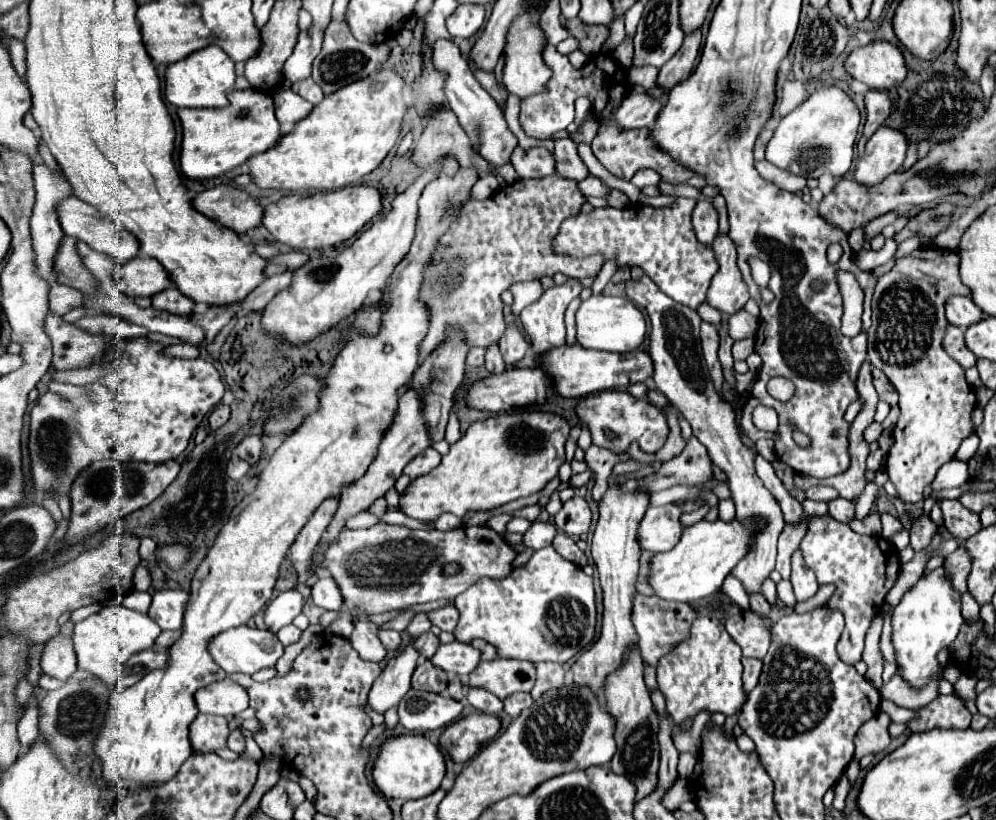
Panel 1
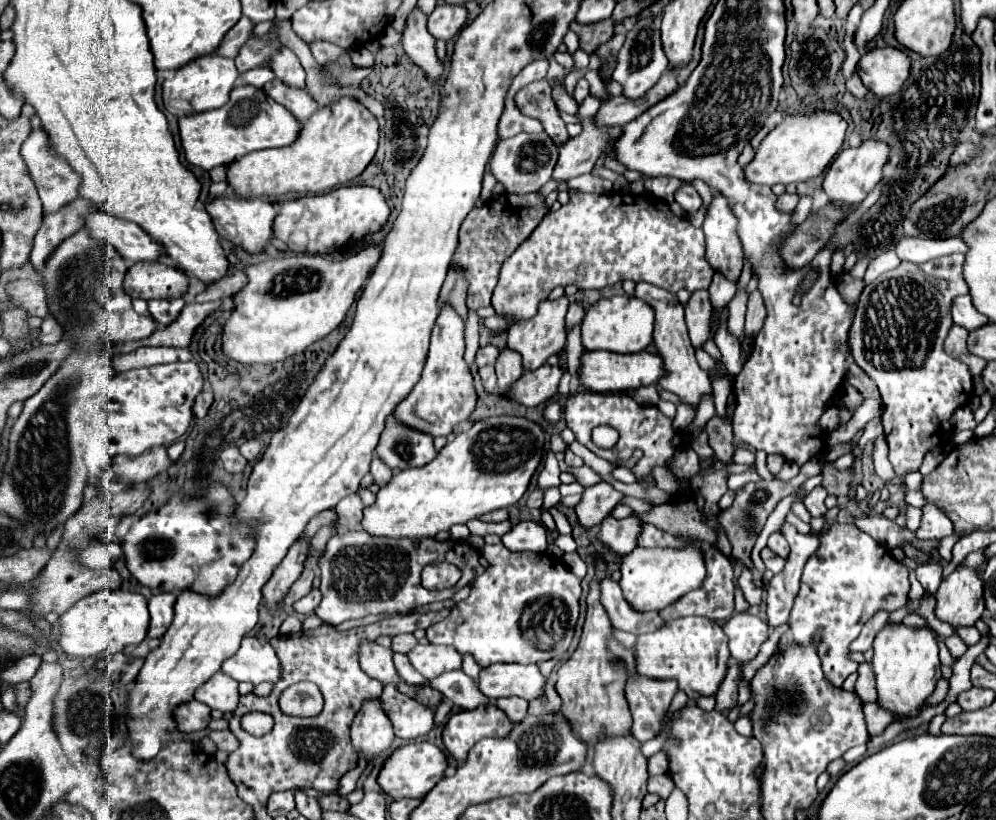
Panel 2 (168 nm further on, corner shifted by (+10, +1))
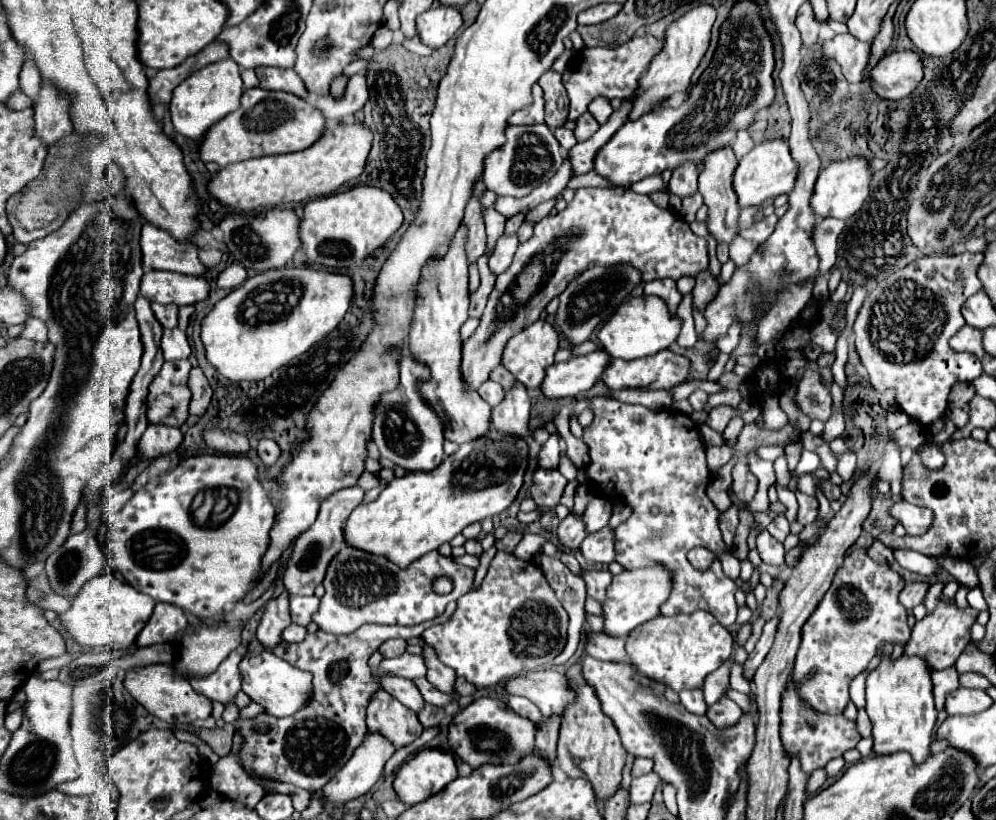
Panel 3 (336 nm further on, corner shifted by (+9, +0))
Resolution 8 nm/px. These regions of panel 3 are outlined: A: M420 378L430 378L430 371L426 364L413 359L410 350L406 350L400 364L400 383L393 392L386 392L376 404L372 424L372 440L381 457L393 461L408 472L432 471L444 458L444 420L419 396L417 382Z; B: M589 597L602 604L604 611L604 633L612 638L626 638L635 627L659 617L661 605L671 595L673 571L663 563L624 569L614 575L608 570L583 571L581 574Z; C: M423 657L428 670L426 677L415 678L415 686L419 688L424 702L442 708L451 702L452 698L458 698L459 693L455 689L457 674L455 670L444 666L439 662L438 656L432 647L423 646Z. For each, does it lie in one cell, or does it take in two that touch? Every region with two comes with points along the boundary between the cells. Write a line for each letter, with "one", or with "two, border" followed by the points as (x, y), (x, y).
A: one
B: two, border (613, 576), (606, 587), (605, 598), (602, 604)
C: two, border (425, 678), (439, 690), (452, 697)

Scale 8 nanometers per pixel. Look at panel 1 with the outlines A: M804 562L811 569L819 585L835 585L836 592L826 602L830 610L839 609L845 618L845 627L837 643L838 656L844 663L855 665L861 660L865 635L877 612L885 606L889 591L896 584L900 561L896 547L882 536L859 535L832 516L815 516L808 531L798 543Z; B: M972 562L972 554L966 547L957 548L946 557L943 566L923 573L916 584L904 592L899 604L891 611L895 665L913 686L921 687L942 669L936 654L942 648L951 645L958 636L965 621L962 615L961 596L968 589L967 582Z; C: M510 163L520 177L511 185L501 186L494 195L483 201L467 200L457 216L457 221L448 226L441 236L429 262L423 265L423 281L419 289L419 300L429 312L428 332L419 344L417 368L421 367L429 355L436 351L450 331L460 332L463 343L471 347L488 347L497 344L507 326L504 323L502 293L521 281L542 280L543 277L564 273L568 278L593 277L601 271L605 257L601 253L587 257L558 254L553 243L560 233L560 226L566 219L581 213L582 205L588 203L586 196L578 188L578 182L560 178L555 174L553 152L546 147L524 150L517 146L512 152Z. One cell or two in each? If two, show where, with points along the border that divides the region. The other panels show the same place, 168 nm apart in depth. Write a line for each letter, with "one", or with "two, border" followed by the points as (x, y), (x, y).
A: one
B: two, border (943, 566), (946, 567), (950, 574), (950, 582), (961, 595)
C: two, border (554, 174), (537, 177), (520, 178)

